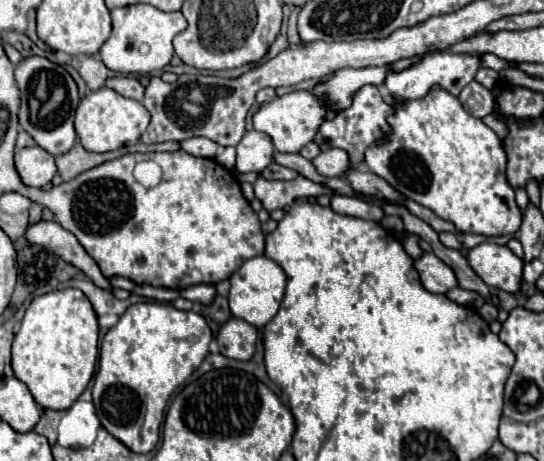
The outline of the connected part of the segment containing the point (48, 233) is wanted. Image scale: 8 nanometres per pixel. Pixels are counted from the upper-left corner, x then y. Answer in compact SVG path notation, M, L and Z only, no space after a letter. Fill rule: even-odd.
M39 220L39 222L27 226L25 238L31 244L51 248L65 262L83 270L97 286L111 290L109 280L101 274L101 270L97 270L97 264L93 262L93 258L89 258L89 254L85 254L83 246L77 242L77 238L71 232L67 232L61 224L57 224L53 220Z

